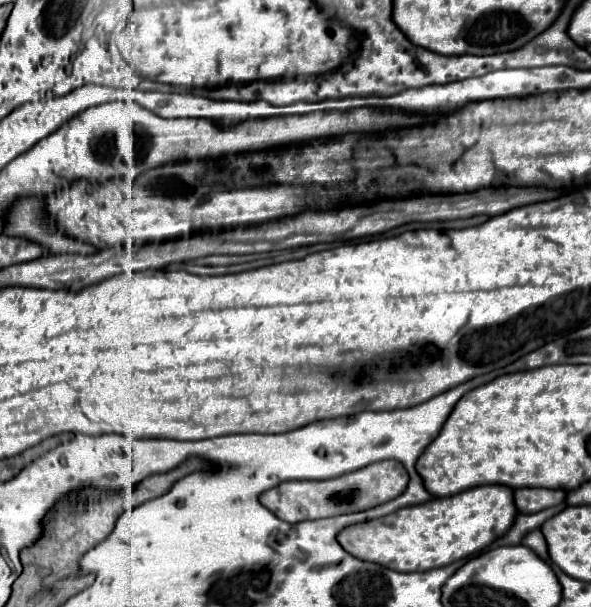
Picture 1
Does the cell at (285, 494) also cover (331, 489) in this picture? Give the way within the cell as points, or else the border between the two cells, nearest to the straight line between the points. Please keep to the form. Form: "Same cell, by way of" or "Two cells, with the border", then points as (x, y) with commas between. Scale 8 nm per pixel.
Same cell, by way of (308, 486)

